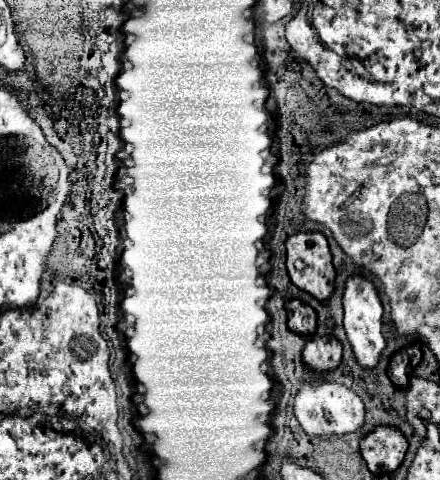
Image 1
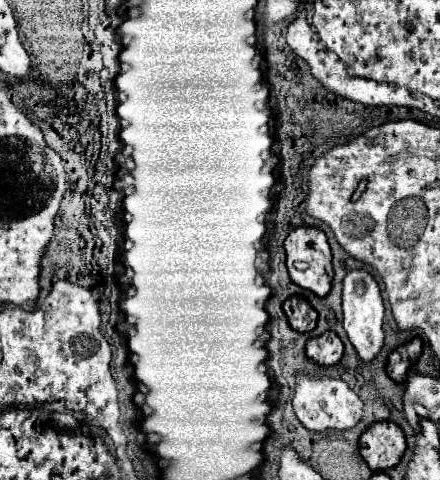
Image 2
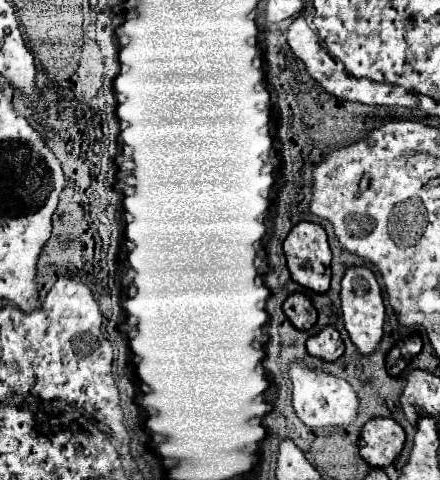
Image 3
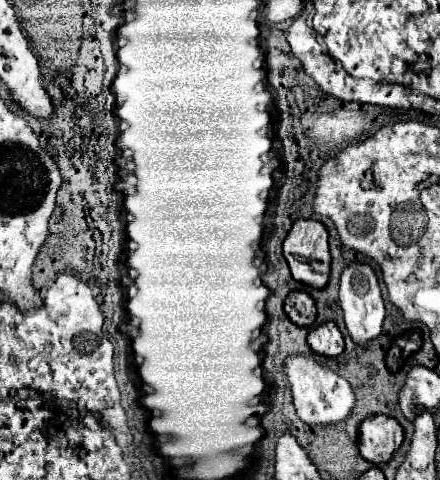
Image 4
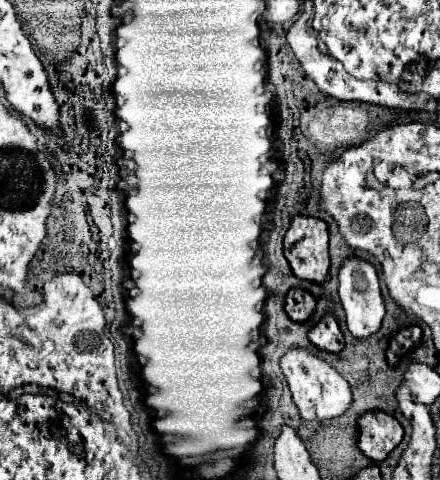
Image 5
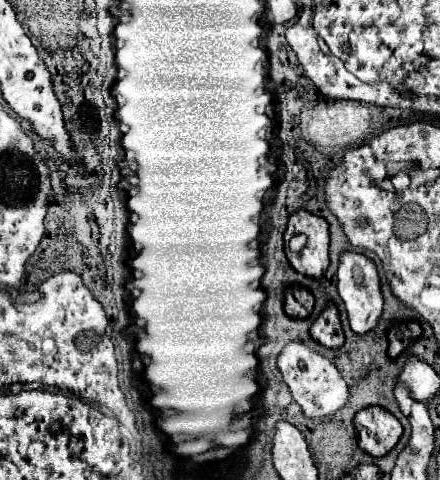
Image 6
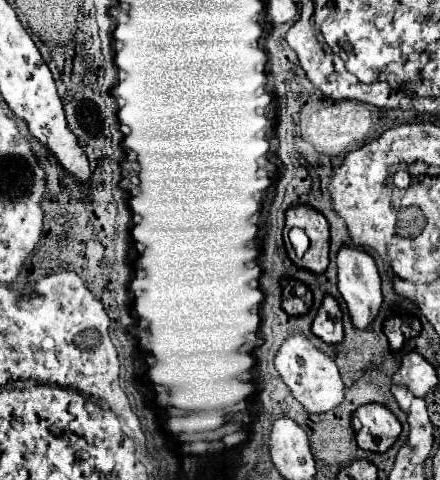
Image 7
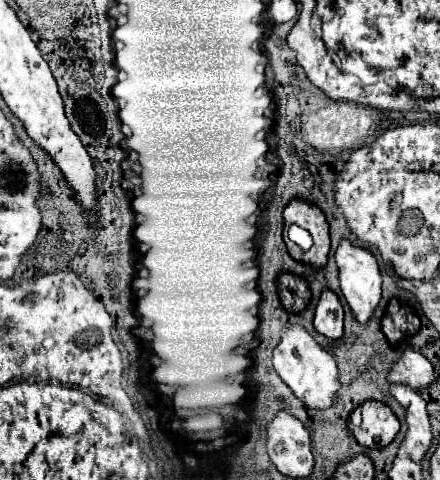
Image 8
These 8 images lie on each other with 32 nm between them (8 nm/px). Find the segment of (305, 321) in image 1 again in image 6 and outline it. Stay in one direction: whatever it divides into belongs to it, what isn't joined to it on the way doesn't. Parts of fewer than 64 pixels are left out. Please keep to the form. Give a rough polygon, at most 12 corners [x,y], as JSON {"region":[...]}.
{"region":[[300,286],[284,292],[284,312],[306,318],[314,308],[314,296]]}

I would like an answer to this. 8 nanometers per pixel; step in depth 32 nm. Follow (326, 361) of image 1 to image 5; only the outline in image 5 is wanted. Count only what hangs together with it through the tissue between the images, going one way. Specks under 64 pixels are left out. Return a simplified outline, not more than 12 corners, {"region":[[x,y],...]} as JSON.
{"region":[[326,314],[310,332],[310,344],[338,354],[344,336],[332,314]]}

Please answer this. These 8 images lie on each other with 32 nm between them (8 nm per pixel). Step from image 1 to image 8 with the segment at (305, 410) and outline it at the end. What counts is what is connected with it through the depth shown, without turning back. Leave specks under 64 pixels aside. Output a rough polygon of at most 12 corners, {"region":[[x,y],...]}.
{"region":[[302,326],[284,330],[272,362],[306,408],[340,398],[334,358]]}

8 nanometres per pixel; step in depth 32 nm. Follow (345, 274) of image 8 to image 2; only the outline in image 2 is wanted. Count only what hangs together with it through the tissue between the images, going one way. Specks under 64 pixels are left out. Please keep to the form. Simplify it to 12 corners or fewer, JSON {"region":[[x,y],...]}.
{"region":[[366,270],[344,278],[344,330],[362,362],[384,346],[384,304]]}

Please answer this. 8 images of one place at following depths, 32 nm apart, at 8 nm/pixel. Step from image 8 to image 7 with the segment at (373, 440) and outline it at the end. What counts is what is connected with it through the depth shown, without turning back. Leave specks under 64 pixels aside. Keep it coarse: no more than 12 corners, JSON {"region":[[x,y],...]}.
{"region":[[382,404],[356,412],[362,450],[386,452],[402,432]]}

